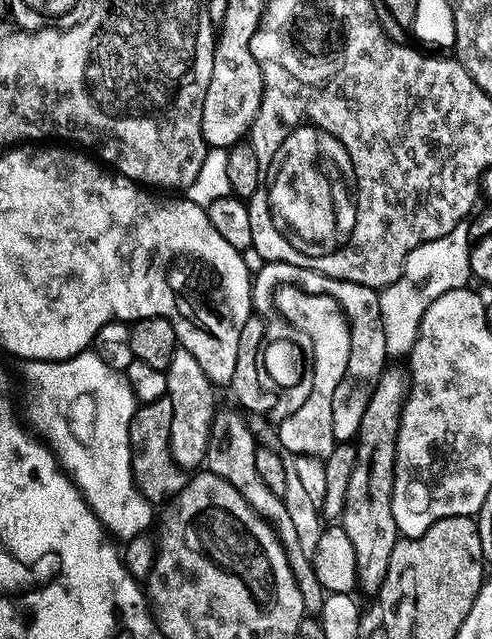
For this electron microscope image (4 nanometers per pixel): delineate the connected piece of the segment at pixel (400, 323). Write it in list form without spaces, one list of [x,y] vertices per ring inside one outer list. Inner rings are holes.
[[[467,222],[459,223],[454,225],[454,229],[450,229],[450,233],[446,233],[446,237],[438,237],[434,241],[426,241],[415,247],[406,257],[398,281],[379,292],[382,329],[386,333],[386,349],[389,356],[404,357],[411,352],[426,309],[430,309],[430,305],[438,301],[442,293],[469,286],[473,273],[468,248],[468,229]]]

